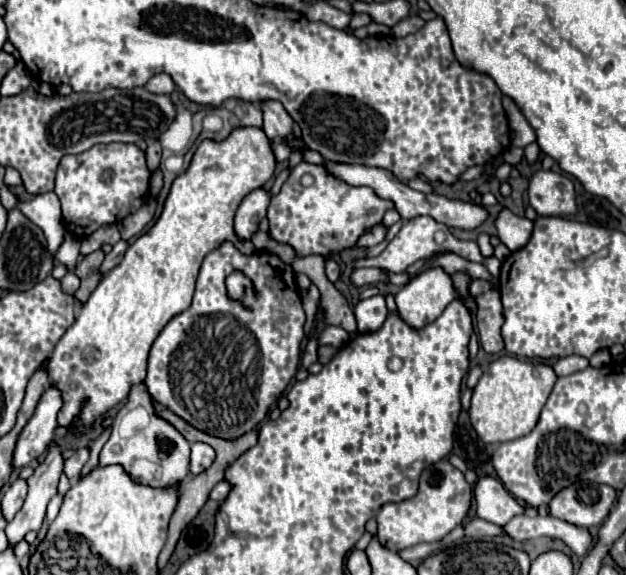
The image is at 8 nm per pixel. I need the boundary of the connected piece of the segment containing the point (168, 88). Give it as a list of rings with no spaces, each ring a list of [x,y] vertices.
[[[156,74],[146,82],[146,90],[154,94],[172,94],[174,88],[176,86],[168,74]]]

